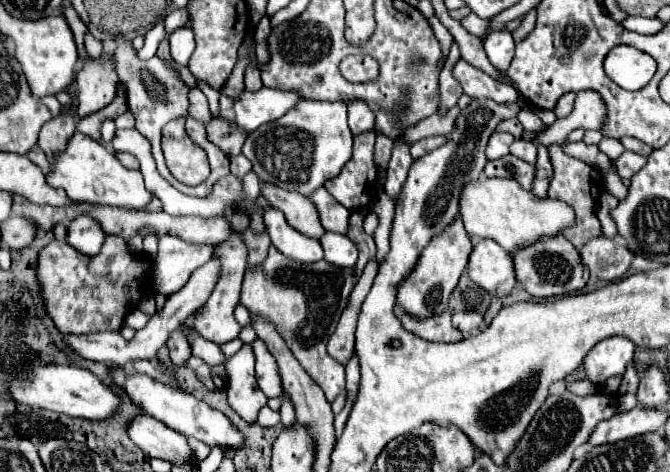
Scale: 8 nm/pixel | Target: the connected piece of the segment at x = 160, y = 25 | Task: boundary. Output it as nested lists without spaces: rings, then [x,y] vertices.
[[[158,21],[158,23],[146,33],[146,43],[144,43],[144,47],[138,51],[138,55],[140,55],[142,59],[150,59],[150,57],[154,57],[156,51],[158,51],[160,41],[162,41],[164,37],[166,37],[164,21]]]

